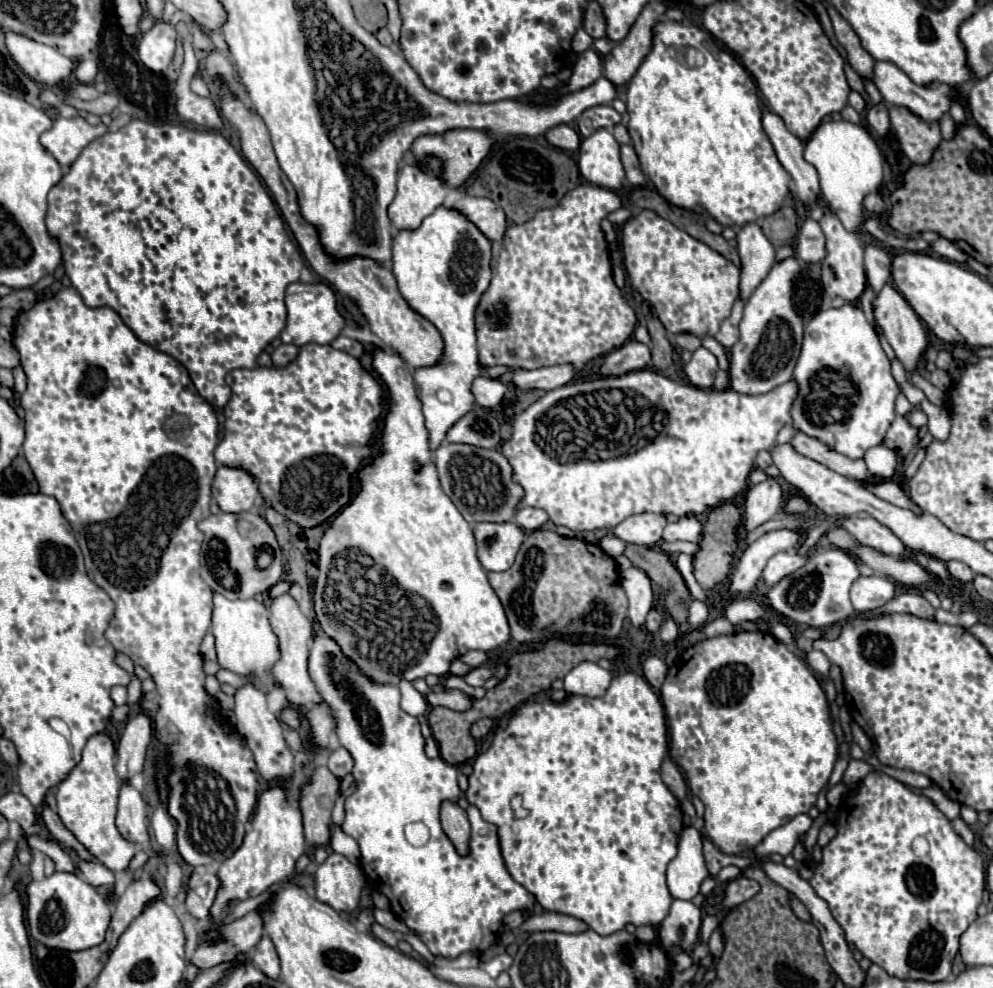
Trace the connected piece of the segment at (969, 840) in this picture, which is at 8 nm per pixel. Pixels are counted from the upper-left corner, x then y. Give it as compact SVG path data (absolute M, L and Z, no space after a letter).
M962 818L954 820L952 824L954 824L954 830L956 830L956 832L958 832L962 838L964 838L964 842L972 846L972 844L974 844L974 836L972 836L972 830L968 828L968 824L966 824Z

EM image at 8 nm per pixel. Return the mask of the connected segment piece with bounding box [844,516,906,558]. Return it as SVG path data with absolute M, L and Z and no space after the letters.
M850 516L844 520L844 528L862 544L868 548L874 548L876 552L882 552L886 556L902 558L906 554L906 546L880 522L874 518L856 518Z

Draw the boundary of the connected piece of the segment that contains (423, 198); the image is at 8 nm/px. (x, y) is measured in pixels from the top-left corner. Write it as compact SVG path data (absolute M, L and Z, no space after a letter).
M430 160L426 166L414 166L414 164L404 164L398 172L398 188L396 188L396 196L392 200L392 204L388 206L388 216L390 222L396 230L402 228L418 228L418 224L422 224L422 220L430 214L434 214L436 208L440 208L444 204L448 186L444 186L438 180L438 172L440 172L440 164L436 160Z

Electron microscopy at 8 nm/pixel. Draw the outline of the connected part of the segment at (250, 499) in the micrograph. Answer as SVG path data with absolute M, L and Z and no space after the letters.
M220 466L212 484L212 498L222 512L248 512L258 498L258 486L248 472Z

